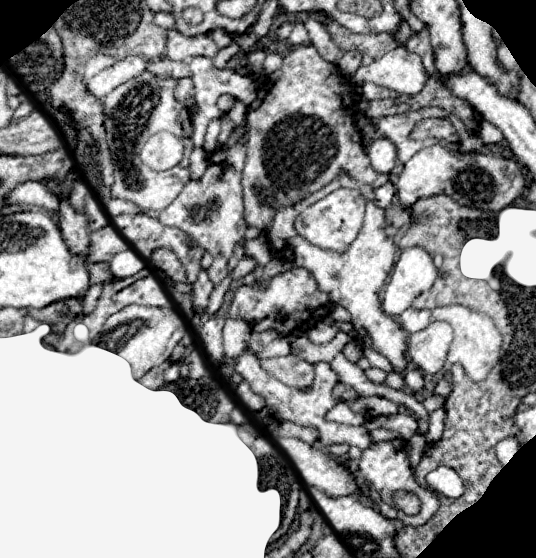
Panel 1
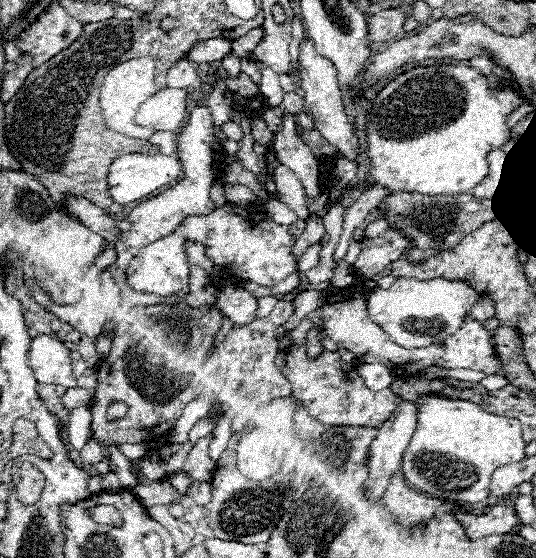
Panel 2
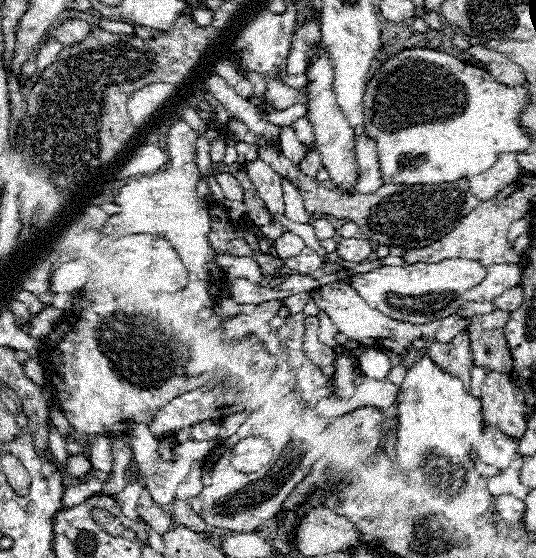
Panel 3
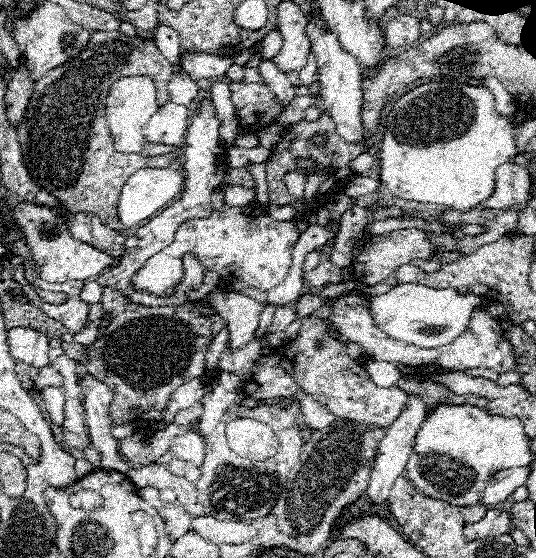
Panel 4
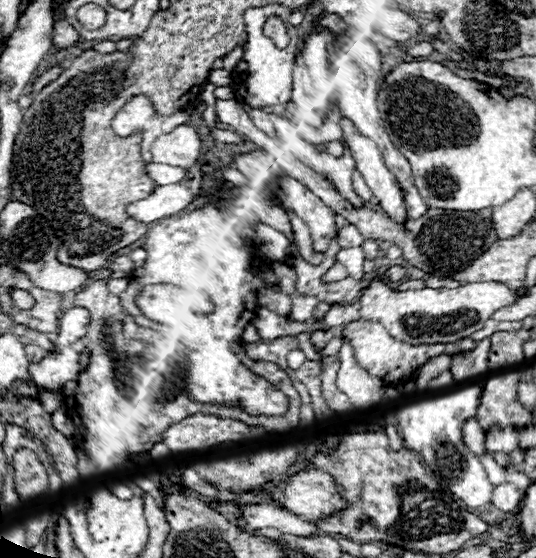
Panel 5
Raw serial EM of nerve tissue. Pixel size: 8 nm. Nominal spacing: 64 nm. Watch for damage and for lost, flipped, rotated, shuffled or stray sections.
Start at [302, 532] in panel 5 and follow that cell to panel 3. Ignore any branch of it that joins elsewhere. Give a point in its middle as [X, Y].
[242, 547]

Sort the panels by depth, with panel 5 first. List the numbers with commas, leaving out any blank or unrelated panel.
5, 3, 1, 2, 4

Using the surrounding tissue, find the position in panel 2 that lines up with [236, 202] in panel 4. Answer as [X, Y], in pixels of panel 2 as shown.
[235, 197]

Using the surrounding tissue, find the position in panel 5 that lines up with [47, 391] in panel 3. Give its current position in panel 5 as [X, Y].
[75, 440]

